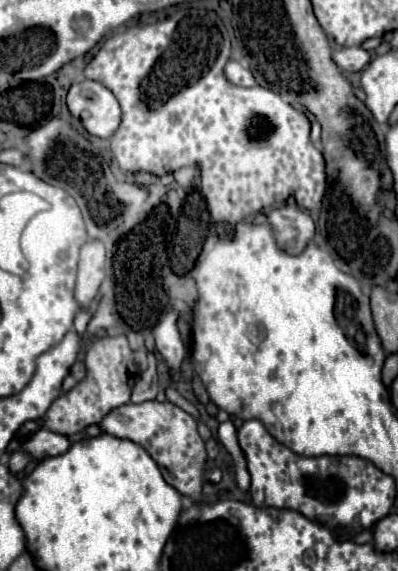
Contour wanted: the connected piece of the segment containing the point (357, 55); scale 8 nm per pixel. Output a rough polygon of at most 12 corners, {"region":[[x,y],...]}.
{"region":[[362,47],[334,49],[334,63],[344,71],[362,71],[370,53]]}

